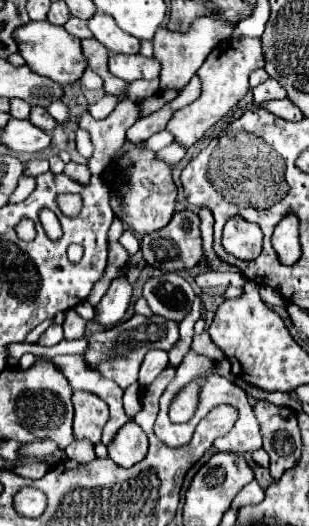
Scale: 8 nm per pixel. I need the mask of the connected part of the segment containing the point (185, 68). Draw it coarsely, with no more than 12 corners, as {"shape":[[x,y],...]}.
{"shape":[[200,16],[188,32],[158,28],[160,88],[184,88],[236,24]]}

